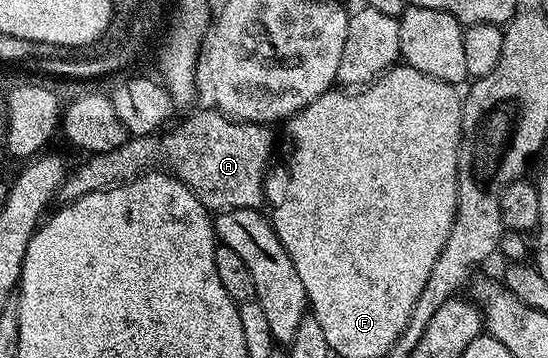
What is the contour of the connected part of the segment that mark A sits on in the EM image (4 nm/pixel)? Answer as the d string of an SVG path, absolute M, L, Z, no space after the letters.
M208 106L187 116L172 132L149 136L131 136L117 150L96 152L83 158L68 171L67 179L59 187L58 199L74 202L82 196L117 186L152 170L169 170L170 175L189 186L193 194L212 214L246 208L262 209L263 175L271 160L271 136L261 124L244 124L232 120L214 107Z

